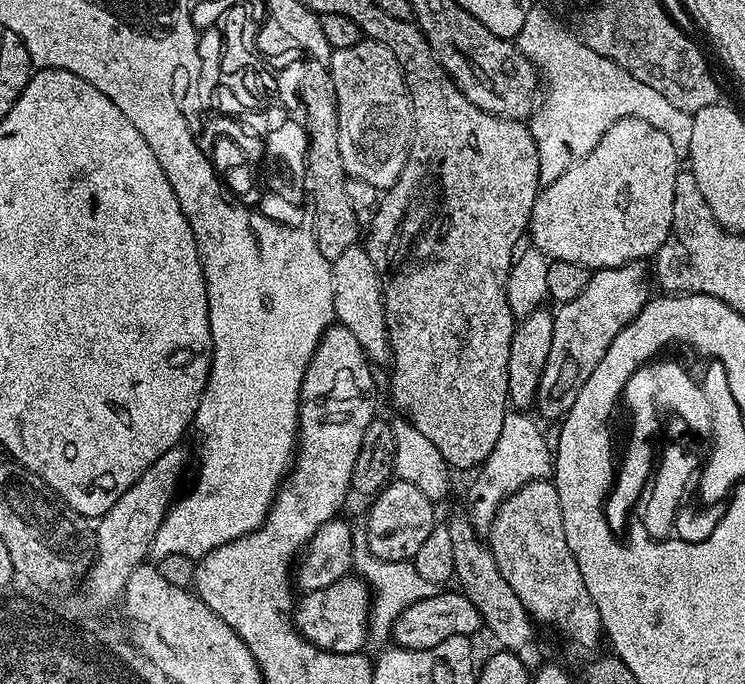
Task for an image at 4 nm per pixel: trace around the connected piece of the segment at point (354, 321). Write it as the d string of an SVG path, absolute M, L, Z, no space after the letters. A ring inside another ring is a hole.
M353 246L350 250L342 250L342 254L338 254L338 258L331 261L330 267L336 320L342 326L346 326L346 330L350 330L354 338L358 338L358 346L362 346L362 350L373 365L391 365L392 347L388 341L380 279L374 270L374 262L370 262L367 247Z

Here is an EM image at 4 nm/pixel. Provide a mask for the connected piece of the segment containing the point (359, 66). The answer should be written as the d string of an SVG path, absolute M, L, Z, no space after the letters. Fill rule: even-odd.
M362 38L354 46L346 46L346 50L335 50L330 61L332 77L334 78L334 94L338 106L338 150L342 150L342 166L348 176L362 178L362 182L370 182L377 190L392 188L402 174L404 164L408 160L408 147L412 145L412 100L408 97L408 88L404 84L404 71L398 66L394 54L385 44L379 44L376 40Z

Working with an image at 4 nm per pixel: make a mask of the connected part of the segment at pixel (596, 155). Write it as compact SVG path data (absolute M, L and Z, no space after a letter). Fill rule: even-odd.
M642 118L616 120L586 158L570 166L562 178L541 187L532 211L531 243L549 260L578 262L589 270L621 268L635 260L655 257L672 229L676 160L678 154L674 146L670 146L670 138L650 122L642 122Z

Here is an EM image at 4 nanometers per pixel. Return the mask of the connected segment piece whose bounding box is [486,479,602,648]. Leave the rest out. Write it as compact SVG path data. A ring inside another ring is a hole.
M551 479L531 481L506 497L486 533L486 543L494 554L494 562L498 562L498 570L502 570L502 578L510 582L510 590L518 594L518 602L522 602L537 625L549 624L554 631L561 632L570 643L580 648L592 648L602 640L598 606L594 606L594 598L590 598L590 590L586 590L586 582L582 582L578 562L574 562L574 554L570 554L570 546L566 546L562 502L558 502L558 490Z

